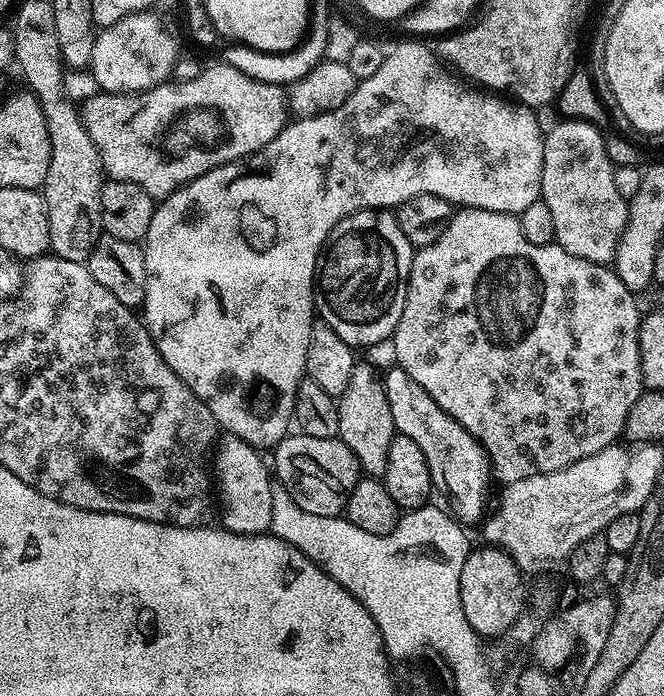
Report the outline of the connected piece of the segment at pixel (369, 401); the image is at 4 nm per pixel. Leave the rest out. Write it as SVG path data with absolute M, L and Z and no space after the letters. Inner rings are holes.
M357 362L350 374L350 383L336 405L338 410L339 440L354 454L360 464L360 471L368 478L382 478L386 474L386 454L390 454L390 442L396 437L397 430L390 404L387 402L383 379L377 369Z

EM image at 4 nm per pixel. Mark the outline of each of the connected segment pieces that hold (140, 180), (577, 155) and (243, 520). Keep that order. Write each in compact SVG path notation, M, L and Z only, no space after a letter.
M217 62L217 64L210 65L209 68L207 65L197 76L190 78L190 82L185 84L165 82L159 84L156 88L150 89L149 92L125 92L123 94L105 92L94 95L89 100L83 101L82 115L90 138L94 138L94 146L98 146L98 154L102 158L102 166L105 173L113 180L134 182L138 186L142 186L142 190L146 190L146 194L150 194L153 201L159 202L170 193L177 192L183 184L198 178L202 174L206 174L210 170L214 170L218 166L235 164L237 160L243 160L244 157L251 156L254 152L261 152L283 130L284 125L289 123L290 103L289 93L281 85L256 81L230 64Z
M567 118L561 119L554 130L547 132L542 154L540 199L550 206L550 214L554 218L555 243L578 258L586 258L586 262L611 265L616 258L620 235L628 221L628 201L614 187L614 165L604 145L605 137L600 136L600 132L601 129L595 124Z
M227 434L219 437L214 448L214 480L218 485L218 504L224 507L223 527L227 531L242 536L262 536L272 527L272 515L274 514L274 498L272 486L274 483L270 464L263 460L261 449L247 444L242 438Z

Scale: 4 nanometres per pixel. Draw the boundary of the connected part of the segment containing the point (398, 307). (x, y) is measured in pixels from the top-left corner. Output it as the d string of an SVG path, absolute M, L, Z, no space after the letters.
M363 208L361 212L342 218L328 235L328 243L318 265L316 311L319 319L328 324L342 342L360 350L391 337L398 326L398 318L402 318L413 255L413 246L406 242L406 234L402 234L398 226L395 211Z

